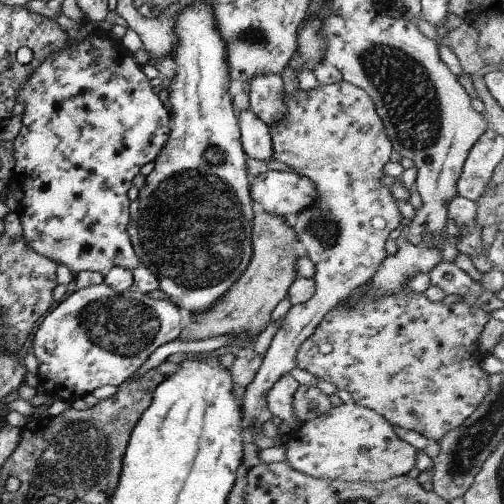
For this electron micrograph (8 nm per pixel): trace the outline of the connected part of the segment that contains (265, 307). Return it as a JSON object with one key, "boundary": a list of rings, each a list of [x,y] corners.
{"boundary":[[[265,212],[252,217],[250,238],[252,253],[243,274],[229,286],[229,290],[209,310],[199,314],[189,312],[190,322],[180,330],[178,340],[205,340],[247,332],[251,340],[255,341],[269,324],[269,314],[278,302],[286,297],[289,286],[297,277],[295,274],[297,254],[293,252],[293,246],[291,246],[295,235],[290,219],[286,217],[281,218]]]}

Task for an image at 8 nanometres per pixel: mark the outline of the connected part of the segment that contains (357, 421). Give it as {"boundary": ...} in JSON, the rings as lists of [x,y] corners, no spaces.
{"boundary":[[[351,401],[339,404],[290,431],[285,441],[285,462],[317,479],[379,483],[405,475],[415,467],[417,449],[397,436],[381,415]]]}

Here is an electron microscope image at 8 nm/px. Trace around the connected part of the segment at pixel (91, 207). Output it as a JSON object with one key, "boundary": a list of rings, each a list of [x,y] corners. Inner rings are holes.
{"boundary":[[[97,27],[84,36],[81,41],[75,43],[74,39],[74,34],[67,33],[67,44],[59,52],[49,54],[49,58],[45,58],[29,74],[29,78],[25,80],[23,87],[17,88],[15,98],[23,100],[24,106],[21,113],[21,128],[17,136],[11,141],[15,162],[11,182],[12,189],[18,195],[17,211],[25,244],[39,256],[48,258],[57,264],[63,264],[73,275],[89,271],[98,272],[105,276],[113,266],[133,270],[139,264],[126,229],[127,224],[129,224],[128,206],[130,203],[127,198],[127,190],[132,186],[131,180],[139,172],[139,169],[144,164],[153,162],[157,158],[157,154],[161,152],[161,148],[163,148],[163,144],[169,136],[170,120],[161,100],[151,91],[149,81],[141,71],[141,66],[138,63],[139,55],[131,54],[123,48],[120,40],[113,40],[107,31]]]}

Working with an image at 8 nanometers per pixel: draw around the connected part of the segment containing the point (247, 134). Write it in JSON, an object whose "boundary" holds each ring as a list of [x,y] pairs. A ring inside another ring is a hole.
{"boundary":[[[244,108],[236,116],[246,157],[266,162],[271,160],[273,152],[268,126],[265,126],[249,108]]]}

